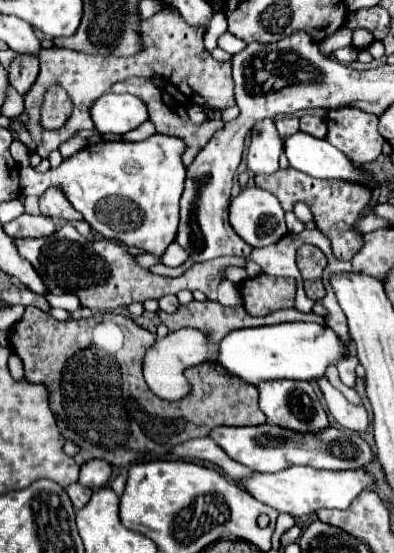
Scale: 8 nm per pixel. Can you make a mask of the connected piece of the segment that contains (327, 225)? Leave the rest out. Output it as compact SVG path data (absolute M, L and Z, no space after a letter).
M292 167L278 169L278 173L274 173L274 175L256 175L254 181L260 189L274 193L286 211L290 211L296 201L304 201L314 215L316 227L330 239L336 259L348 261L362 247L364 237L360 231L354 229L354 223L362 217L360 213L370 205L370 199L372 199L372 191L366 185L358 185L358 183L350 183L350 181L334 181L334 179L332 181L314 179Z

